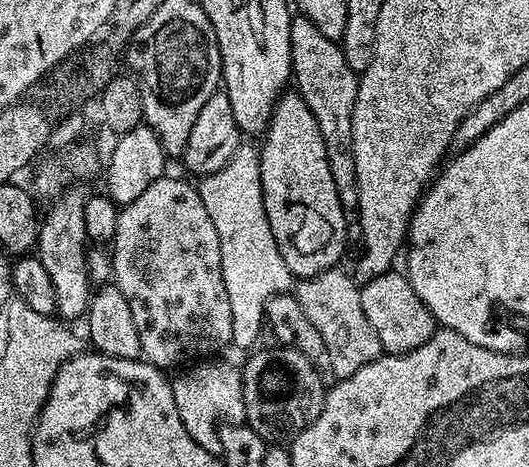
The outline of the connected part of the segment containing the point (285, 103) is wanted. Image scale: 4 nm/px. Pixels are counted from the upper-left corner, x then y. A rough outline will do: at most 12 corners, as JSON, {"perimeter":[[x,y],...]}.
{"perimeter":[[281,93],[259,144],[287,270],[338,267],[347,209],[319,122]]}

